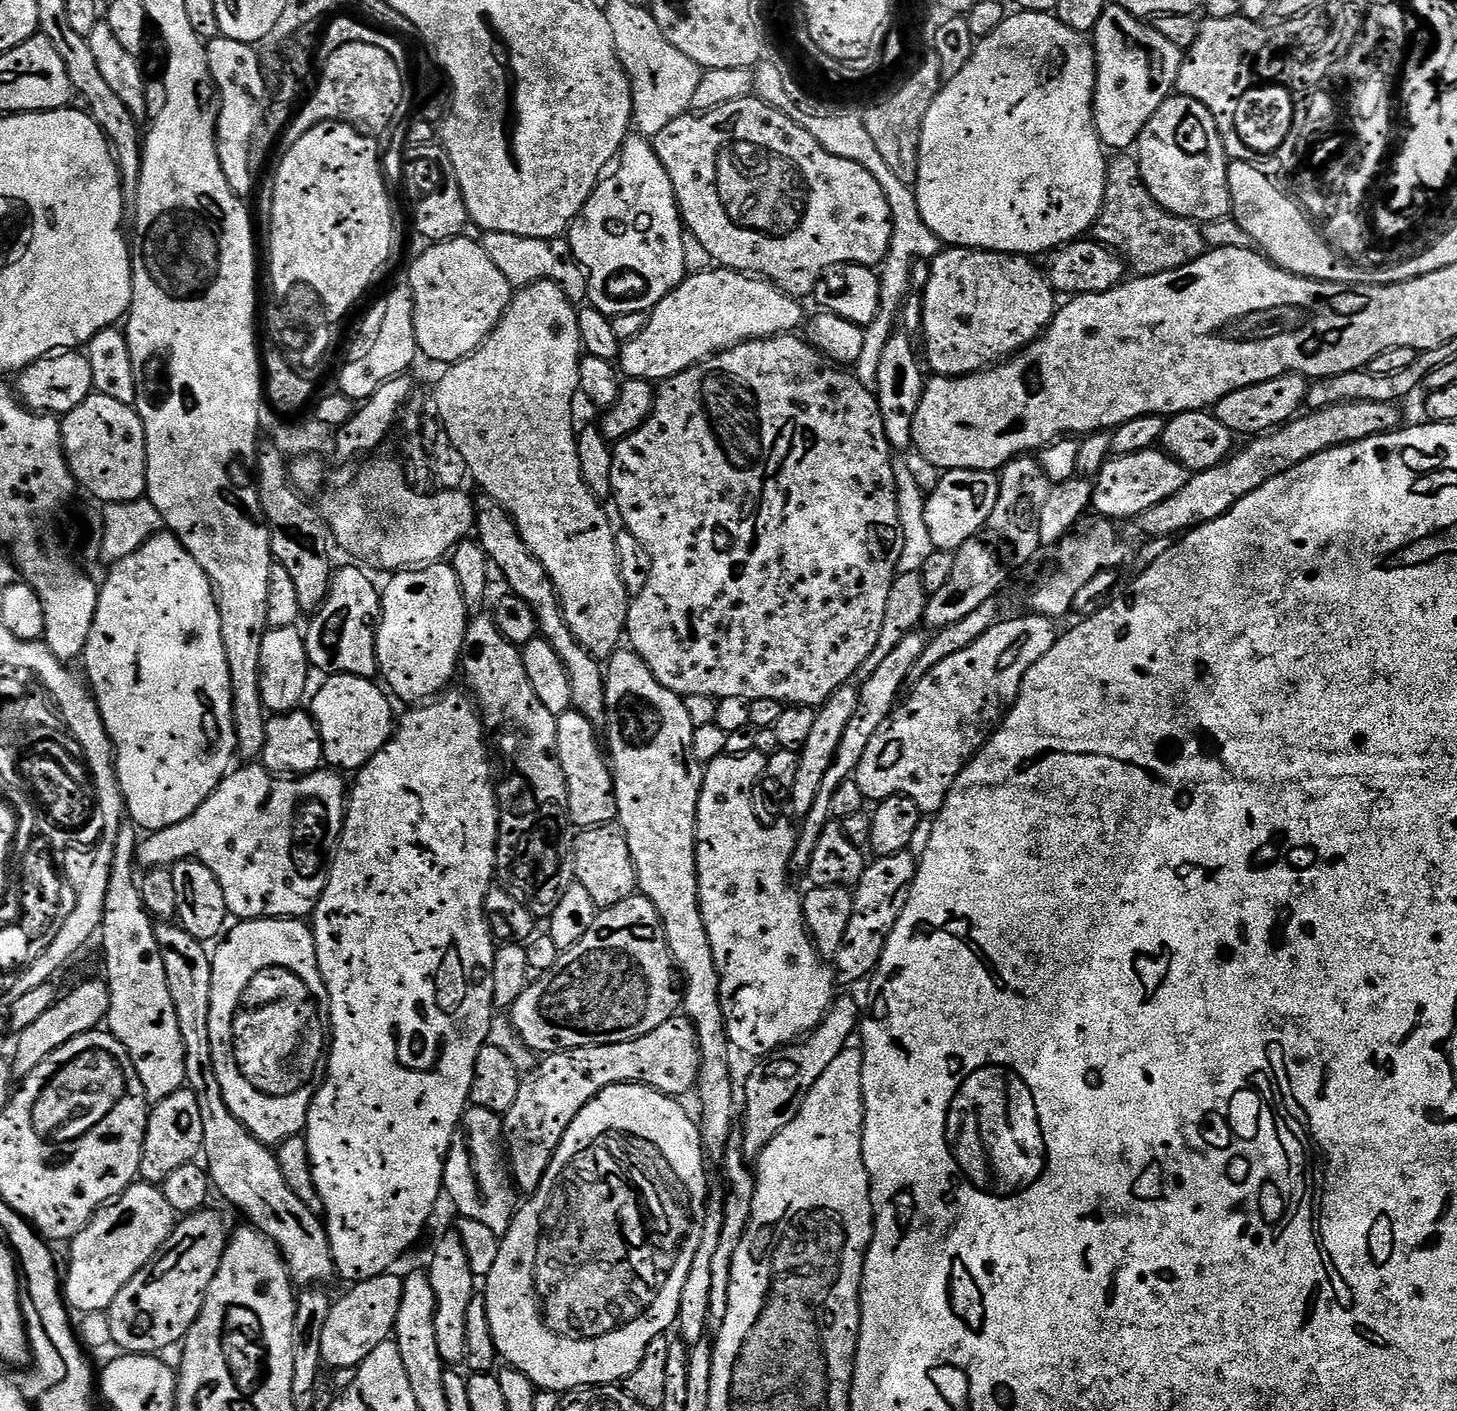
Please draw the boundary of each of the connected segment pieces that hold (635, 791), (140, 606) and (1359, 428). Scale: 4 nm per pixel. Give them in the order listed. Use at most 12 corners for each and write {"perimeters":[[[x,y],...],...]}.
{"perimeters":[[[617,650],[616,815],[700,1043],[700,1137],[734,1131],[730,1045],[696,877],[704,768],[684,697]],[[171,532],[115,561],[82,657],[126,816],[237,759],[211,578]],[[1346,402],[1249,439],[1144,513],[1149,537],[1225,516],[1275,476],[1402,424]]]}

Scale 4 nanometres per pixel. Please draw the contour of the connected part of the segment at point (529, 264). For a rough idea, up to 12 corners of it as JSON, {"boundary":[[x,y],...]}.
{"boundary":[[486,232],[513,289],[552,280],[573,302],[588,277],[567,239]]}

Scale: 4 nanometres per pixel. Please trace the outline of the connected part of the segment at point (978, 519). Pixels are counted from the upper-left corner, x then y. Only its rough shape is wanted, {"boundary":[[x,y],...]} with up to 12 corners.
{"boundary":[[953,468],[924,509],[938,550],[955,553],[994,514],[996,472]]}

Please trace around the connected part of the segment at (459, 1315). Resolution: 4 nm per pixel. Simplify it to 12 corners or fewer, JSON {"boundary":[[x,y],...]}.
{"boundary":[[450,1230],[426,1271],[445,1365],[468,1359],[466,1316],[478,1295],[463,1238]]}

